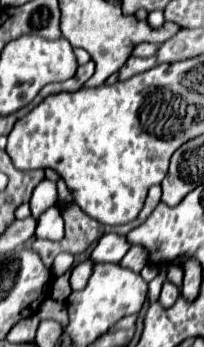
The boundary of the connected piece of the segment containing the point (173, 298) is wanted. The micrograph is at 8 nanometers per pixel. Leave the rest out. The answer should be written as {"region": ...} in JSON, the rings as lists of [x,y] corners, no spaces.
{"region":[[[163,282],[163,290],[161,290],[161,298],[159,298],[161,306],[165,306],[165,308],[173,306],[173,302],[177,302],[179,294],[181,294],[181,292],[179,292],[179,288],[177,288],[175,284],[171,284],[171,282]]]}

